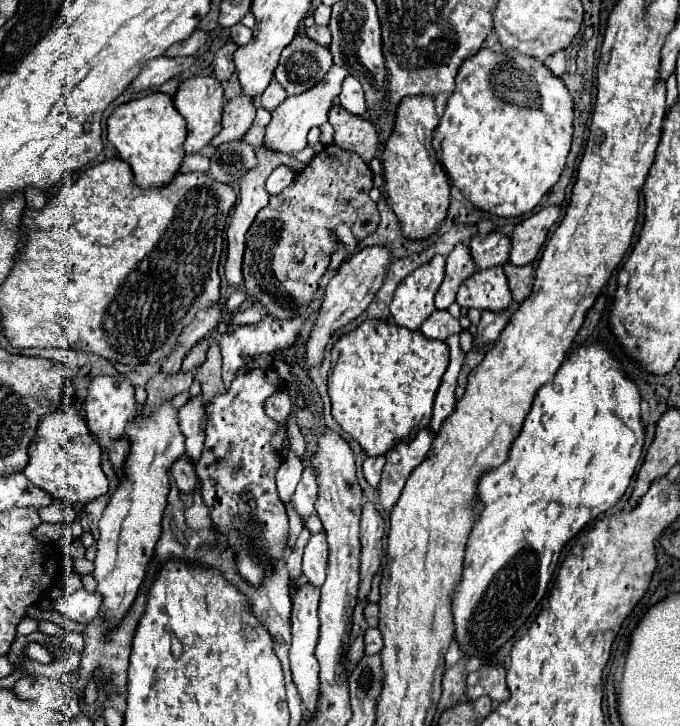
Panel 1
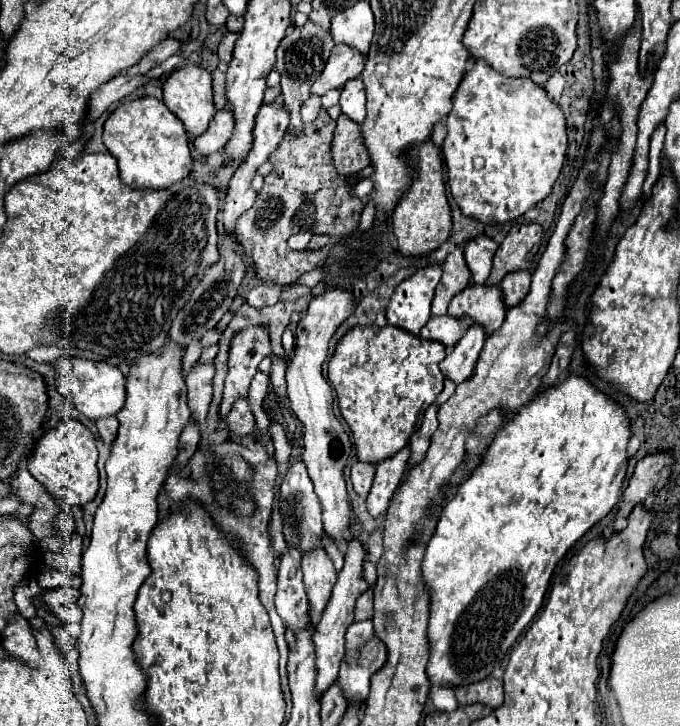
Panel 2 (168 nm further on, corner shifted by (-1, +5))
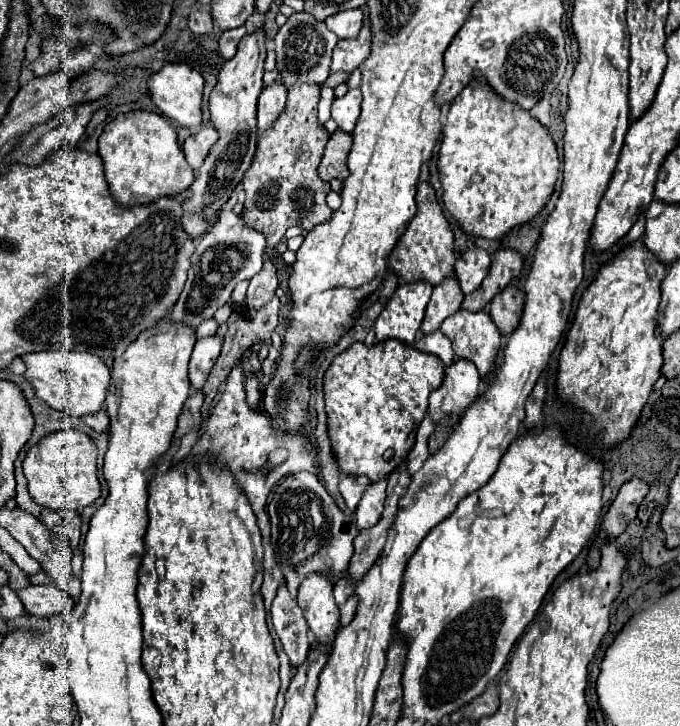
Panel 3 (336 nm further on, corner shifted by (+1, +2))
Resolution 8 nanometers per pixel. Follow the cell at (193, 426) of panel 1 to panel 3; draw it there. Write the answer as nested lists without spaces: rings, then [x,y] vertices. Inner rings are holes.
[[[217,334],[197,340],[193,354],[191,354],[191,362],[189,362],[189,380],[195,390],[203,388],[215,360],[221,352],[221,344],[223,344],[223,338]]]

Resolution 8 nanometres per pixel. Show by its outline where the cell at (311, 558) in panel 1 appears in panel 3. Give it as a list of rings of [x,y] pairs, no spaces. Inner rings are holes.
[[[309,574],[299,586],[297,602],[317,642],[331,644],[339,628],[339,608],[333,600],[333,584],[329,576]]]

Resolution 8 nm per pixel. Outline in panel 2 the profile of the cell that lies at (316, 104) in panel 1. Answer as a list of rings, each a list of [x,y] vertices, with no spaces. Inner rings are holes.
[[[335,45],[331,49],[331,57],[319,75],[319,79],[311,85],[311,97],[323,97],[331,89],[341,89],[349,79],[359,77],[365,67],[365,57],[345,45]]]

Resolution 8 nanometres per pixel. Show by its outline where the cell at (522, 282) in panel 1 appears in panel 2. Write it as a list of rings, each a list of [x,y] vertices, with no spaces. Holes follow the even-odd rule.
[[[513,271],[511,275],[505,275],[501,281],[503,299],[507,307],[515,307],[527,293],[531,285],[531,273],[529,271]]]

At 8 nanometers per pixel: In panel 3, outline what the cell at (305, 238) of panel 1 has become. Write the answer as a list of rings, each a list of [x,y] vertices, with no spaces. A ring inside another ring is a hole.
[[[297,84],[289,88],[285,110],[279,114],[273,130],[265,130],[265,134],[259,132],[253,164],[243,176],[247,200],[241,216],[249,226],[265,234],[267,248],[281,242],[287,228],[299,226],[309,230],[333,214],[325,204],[329,182],[317,176],[317,166],[329,140],[325,128],[317,124],[319,98],[319,84]]]

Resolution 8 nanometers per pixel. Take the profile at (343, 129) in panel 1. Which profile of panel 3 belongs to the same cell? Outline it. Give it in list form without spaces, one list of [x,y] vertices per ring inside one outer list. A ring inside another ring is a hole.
[[[337,130],[327,142],[319,170],[317,170],[325,182],[333,178],[345,180],[349,176],[349,170],[347,170],[349,150],[351,150],[351,134],[343,134],[341,130]]]

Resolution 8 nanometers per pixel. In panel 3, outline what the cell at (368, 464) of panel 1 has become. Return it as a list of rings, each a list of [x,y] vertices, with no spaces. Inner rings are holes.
[[[341,476],[341,482],[339,482],[339,492],[341,492],[341,496],[345,498],[345,504],[347,504],[347,508],[349,510],[355,510],[357,508],[357,504],[359,504],[359,500],[361,500],[361,496],[363,496],[363,492],[365,492],[365,488],[369,486],[371,482],[369,482],[369,478],[365,478],[365,476]]]

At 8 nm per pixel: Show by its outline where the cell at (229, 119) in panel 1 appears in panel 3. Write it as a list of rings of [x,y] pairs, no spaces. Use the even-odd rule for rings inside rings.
[[[203,126],[197,134],[189,136],[183,142],[183,154],[187,158],[187,164],[193,170],[199,170],[199,166],[203,164],[205,156],[209,154],[209,150],[217,142],[217,138],[219,138],[219,134],[217,134],[217,130],[213,130],[213,126]]]

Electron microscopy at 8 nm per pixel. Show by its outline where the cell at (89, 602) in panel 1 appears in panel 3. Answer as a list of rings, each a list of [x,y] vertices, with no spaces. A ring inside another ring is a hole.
[[[29,584],[27,588],[17,590],[17,596],[23,602],[25,612],[35,616],[61,614],[65,608],[73,606],[67,592],[61,592],[53,584],[43,584],[43,586]]]

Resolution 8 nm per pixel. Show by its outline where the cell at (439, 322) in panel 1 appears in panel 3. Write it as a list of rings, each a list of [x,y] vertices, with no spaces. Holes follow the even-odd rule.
[[[439,330],[433,332],[433,334],[423,336],[423,338],[415,344],[415,348],[421,350],[421,352],[427,352],[427,354],[433,354],[433,356],[441,358],[441,362],[443,362],[445,366],[449,366],[449,364],[455,360],[455,354],[453,354],[453,348],[451,348],[449,338],[445,338]]]

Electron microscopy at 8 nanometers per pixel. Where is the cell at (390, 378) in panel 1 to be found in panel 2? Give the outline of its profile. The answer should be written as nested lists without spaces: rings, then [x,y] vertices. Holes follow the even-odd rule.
[[[357,325],[345,333],[329,361],[329,383],[353,433],[359,461],[379,463],[409,443],[411,433],[419,427],[423,407],[431,405],[443,391],[439,363],[445,355],[443,343],[419,339],[393,325]]]

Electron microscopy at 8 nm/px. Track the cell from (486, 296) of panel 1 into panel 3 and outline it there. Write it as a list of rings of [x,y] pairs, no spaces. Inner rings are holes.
[[[461,308],[457,314],[449,316],[439,330],[451,340],[455,358],[471,360],[485,380],[501,348],[501,334],[491,316],[487,312],[467,312]]]

